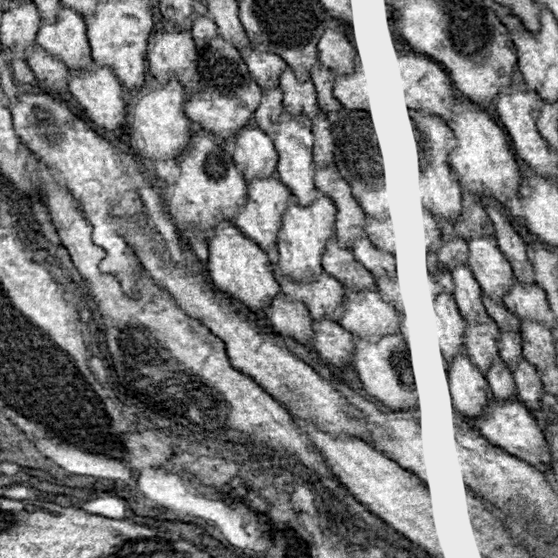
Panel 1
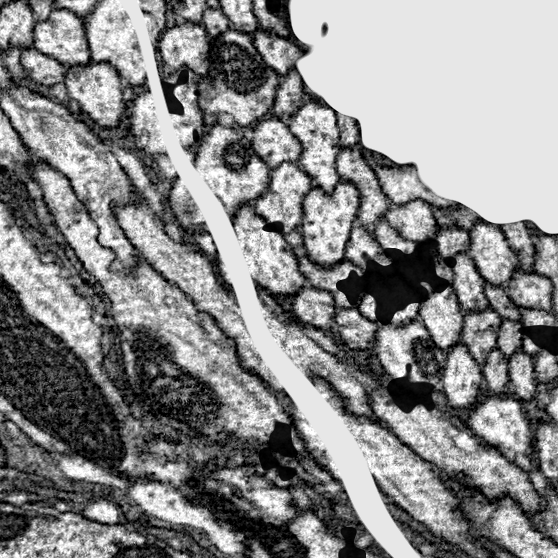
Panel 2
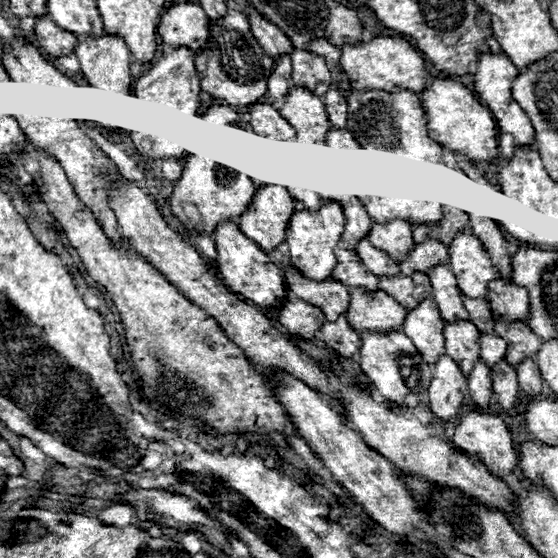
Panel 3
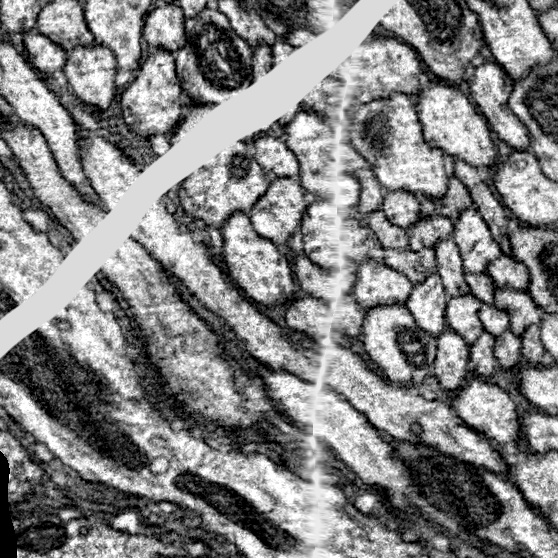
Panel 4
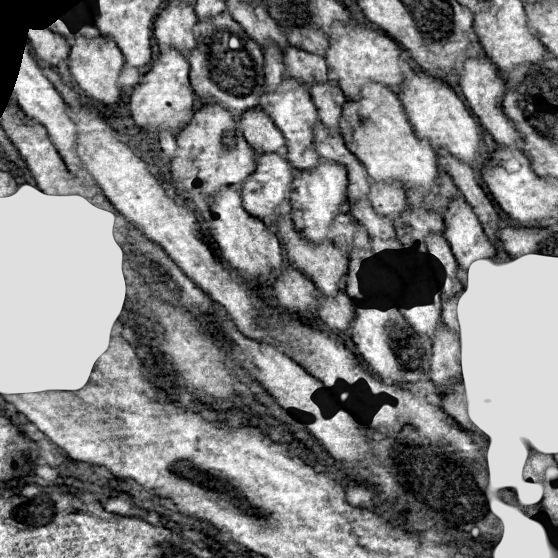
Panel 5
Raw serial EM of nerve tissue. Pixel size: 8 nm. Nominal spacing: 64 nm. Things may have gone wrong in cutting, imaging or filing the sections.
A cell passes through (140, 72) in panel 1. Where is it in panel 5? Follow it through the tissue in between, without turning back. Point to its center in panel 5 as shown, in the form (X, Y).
(125, 0)

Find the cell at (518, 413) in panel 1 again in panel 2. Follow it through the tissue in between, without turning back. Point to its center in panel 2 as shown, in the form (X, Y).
(501, 422)

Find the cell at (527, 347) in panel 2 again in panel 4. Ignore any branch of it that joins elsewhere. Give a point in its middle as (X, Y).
(522, 311)

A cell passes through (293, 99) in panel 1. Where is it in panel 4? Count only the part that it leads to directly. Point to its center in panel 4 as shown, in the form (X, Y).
(317, 93)

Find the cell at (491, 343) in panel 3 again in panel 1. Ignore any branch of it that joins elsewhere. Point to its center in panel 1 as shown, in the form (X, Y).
(512, 347)

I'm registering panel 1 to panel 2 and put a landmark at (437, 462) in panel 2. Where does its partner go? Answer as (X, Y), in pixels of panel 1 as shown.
(414, 468)

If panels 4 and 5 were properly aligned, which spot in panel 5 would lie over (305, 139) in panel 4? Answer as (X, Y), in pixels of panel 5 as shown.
(293, 117)

